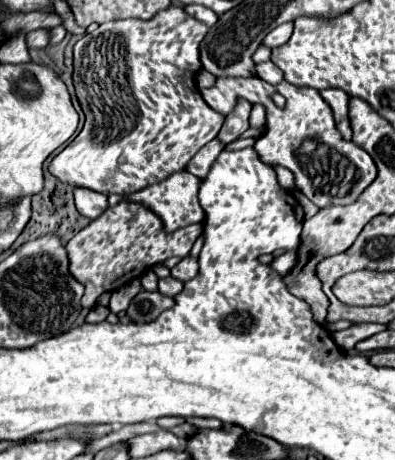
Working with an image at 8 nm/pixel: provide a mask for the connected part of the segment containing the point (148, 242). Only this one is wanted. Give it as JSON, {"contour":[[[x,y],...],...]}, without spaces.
{"contour":[[[119,201],[115,207],[107,207],[107,211],[97,217],[97,221],[91,221],[85,229],[81,229],[69,243],[69,269],[77,281],[85,285],[85,295],[81,299],[81,305],[85,309],[95,307],[95,301],[105,291],[115,291],[117,287],[125,285],[125,281],[131,281],[137,277],[137,267],[143,267],[145,273],[157,263],[163,263],[169,257],[187,257],[195,239],[203,231],[203,225],[187,225],[177,231],[165,231],[163,223],[159,223],[159,217],[147,209],[141,203],[133,201]]]}

